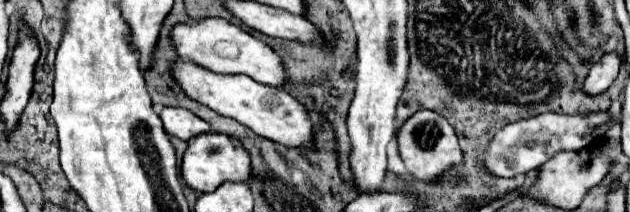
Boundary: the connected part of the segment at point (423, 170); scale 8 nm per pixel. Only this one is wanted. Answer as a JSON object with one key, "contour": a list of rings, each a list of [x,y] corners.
{"contour":[[[418,110],[416,114],[412,114],[398,130],[396,130],[396,142],[398,142],[398,150],[400,150],[400,158],[406,166],[406,170],[426,182],[438,182],[438,178],[444,176],[444,172],[448,172],[454,166],[464,164],[464,154],[460,150],[458,144],[458,136],[454,132],[454,128],[448,124],[448,120],[442,114],[436,114],[432,110]]]}

